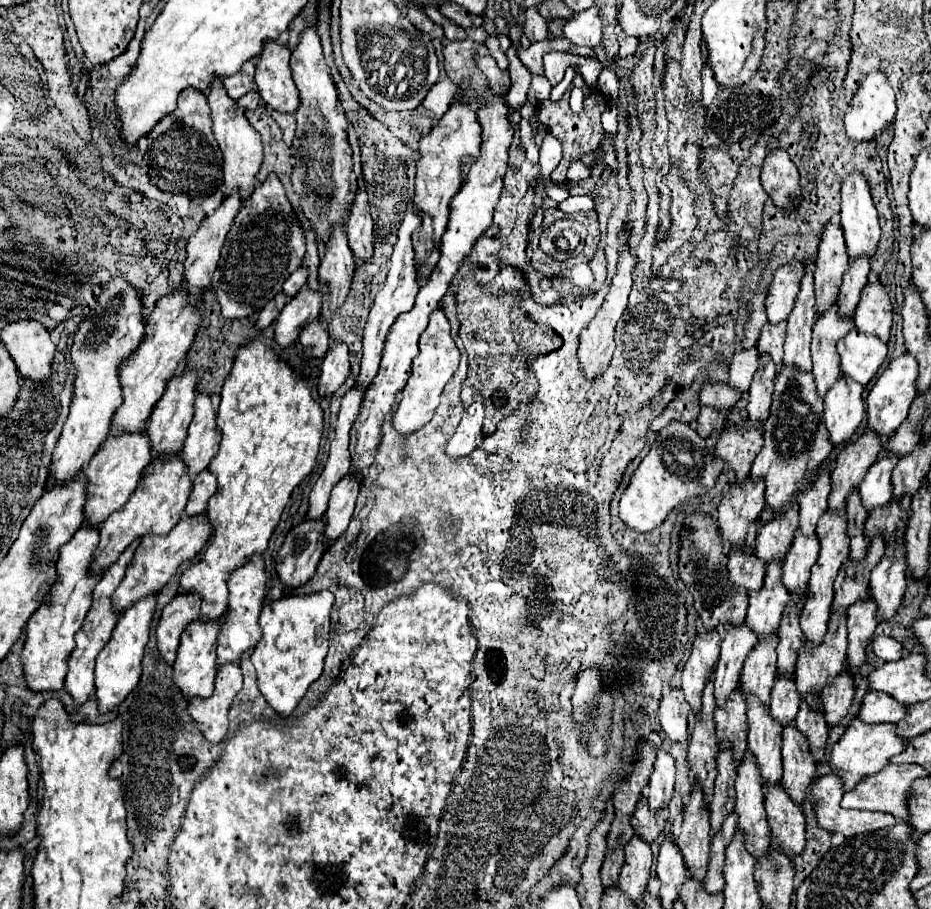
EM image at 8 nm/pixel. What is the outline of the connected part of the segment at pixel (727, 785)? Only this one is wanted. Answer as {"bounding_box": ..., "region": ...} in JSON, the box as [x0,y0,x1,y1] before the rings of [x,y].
{"bounding_box":[710,745,736,835],"region":[[[720,745],[720,755],[716,759],[718,763],[718,775],[714,781],[714,799],[710,803],[710,825],[712,835],[720,833],[724,819],[732,813],[736,793],[734,793],[734,781],[736,781],[736,769],[732,769],[732,759],[728,753],[724,753],[724,747]]]}

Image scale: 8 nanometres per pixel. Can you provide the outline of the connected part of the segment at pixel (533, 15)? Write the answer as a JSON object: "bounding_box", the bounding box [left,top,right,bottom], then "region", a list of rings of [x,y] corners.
{"bounding_box":[524,7,548,43],"region":[[[536,7],[526,9],[526,21],[524,21],[524,25],[526,25],[526,37],[528,37],[532,43],[546,39],[546,35],[548,35],[546,29],[548,29],[548,27],[546,27],[546,21],[544,21],[544,17],[538,13]]]}

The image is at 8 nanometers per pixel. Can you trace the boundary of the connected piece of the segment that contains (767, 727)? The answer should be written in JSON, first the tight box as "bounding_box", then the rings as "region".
{"bounding_box":[748,701,782,787],"region":[[[756,701],[748,703],[748,751],[754,757],[756,767],[760,769],[762,785],[774,787],[782,781],[782,729],[768,717],[768,709],[764,705],[756,705]]]}

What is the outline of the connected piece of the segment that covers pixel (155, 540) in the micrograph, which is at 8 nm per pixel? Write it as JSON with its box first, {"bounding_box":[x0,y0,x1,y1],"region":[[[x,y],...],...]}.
{"bounding_box":[112,513,212,613],"region":[[[206,513],[180,519],[168,535],[144,535],[130,565],[126,567],[126,577],[122,579],[122,583],[118,585],[118,589],[112,595],[116,611],[122,613],[124,609],[134,605],[144,595],[160,591],[170,581],[170,577],[176,573],[180,563],[186,559],[192,559],[206,545],[210,535],[212,535],[212,525],[210,525],[210,519],[206,517]]]}

